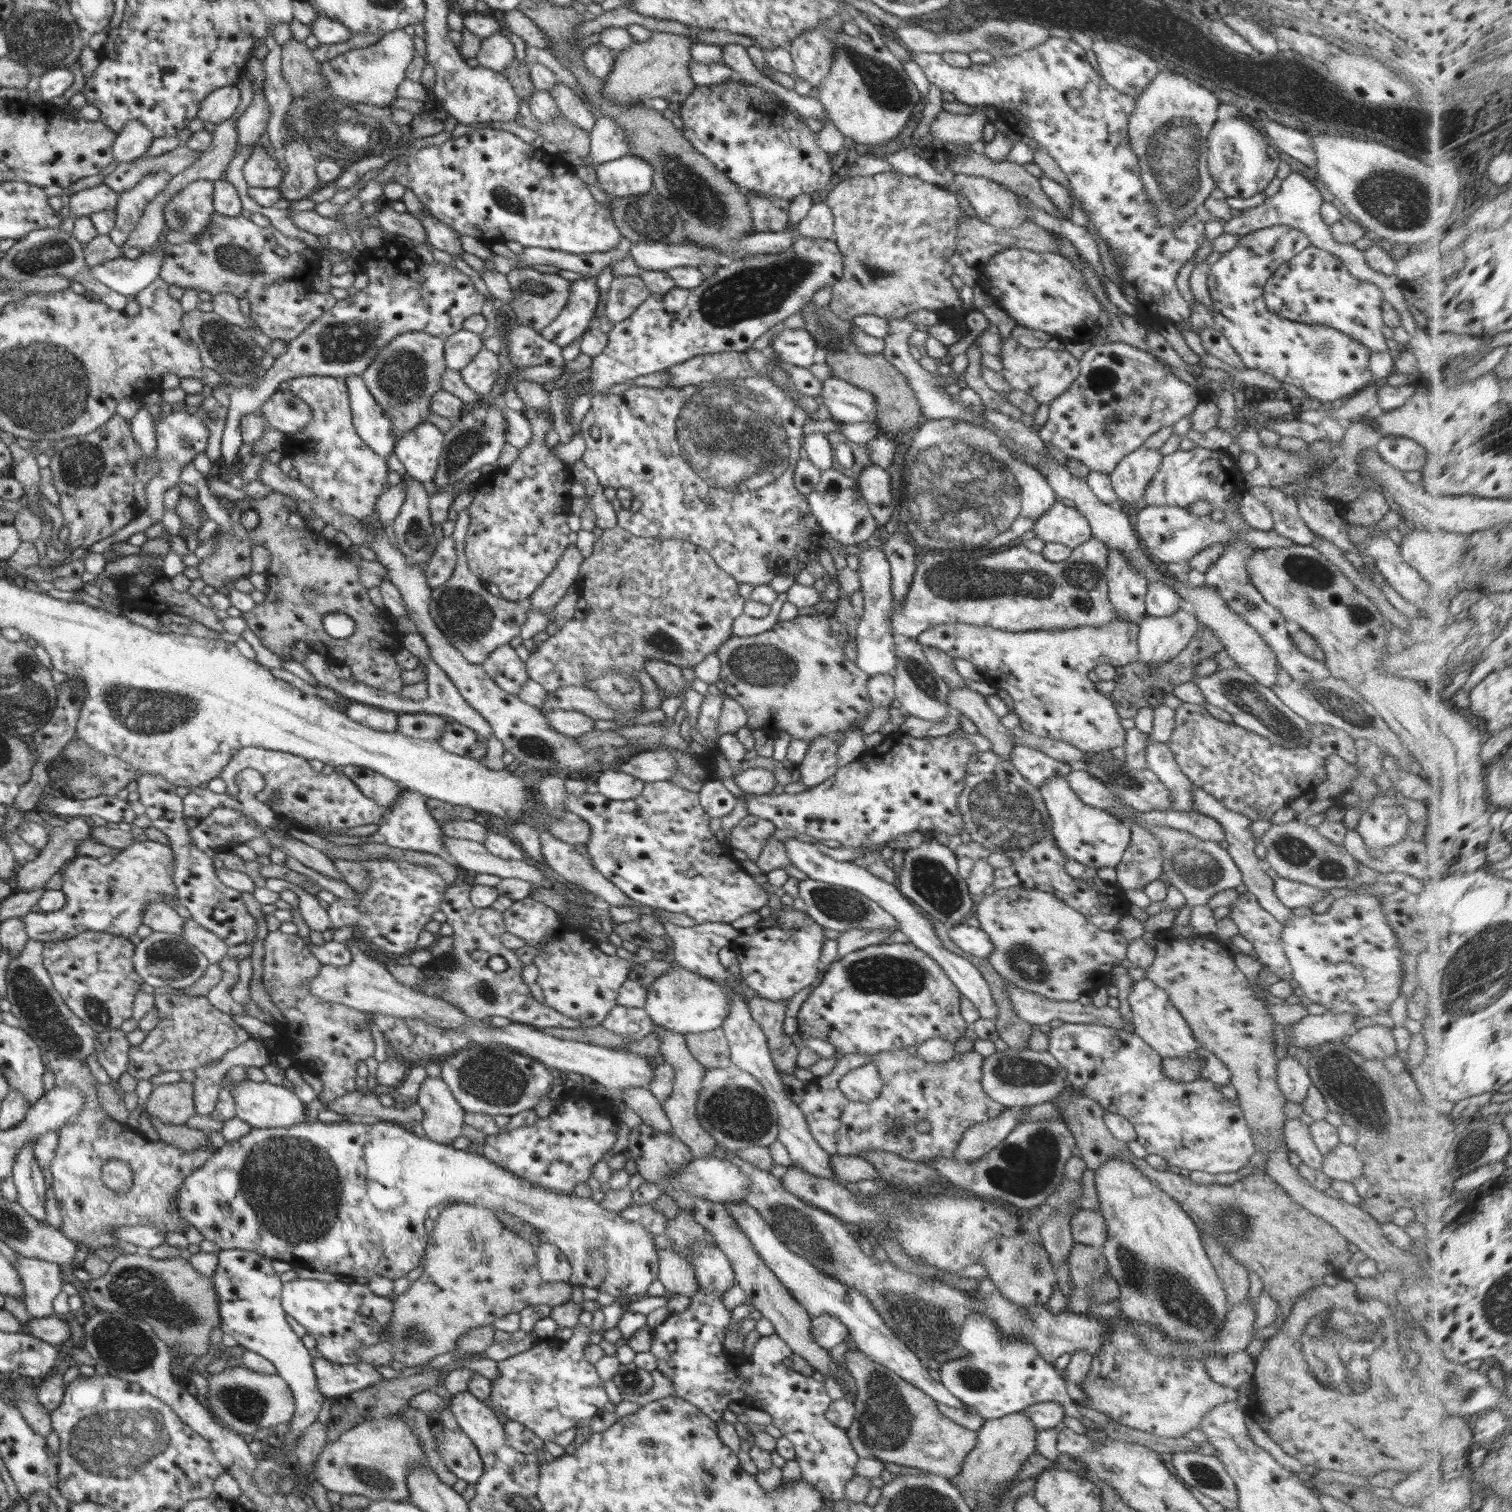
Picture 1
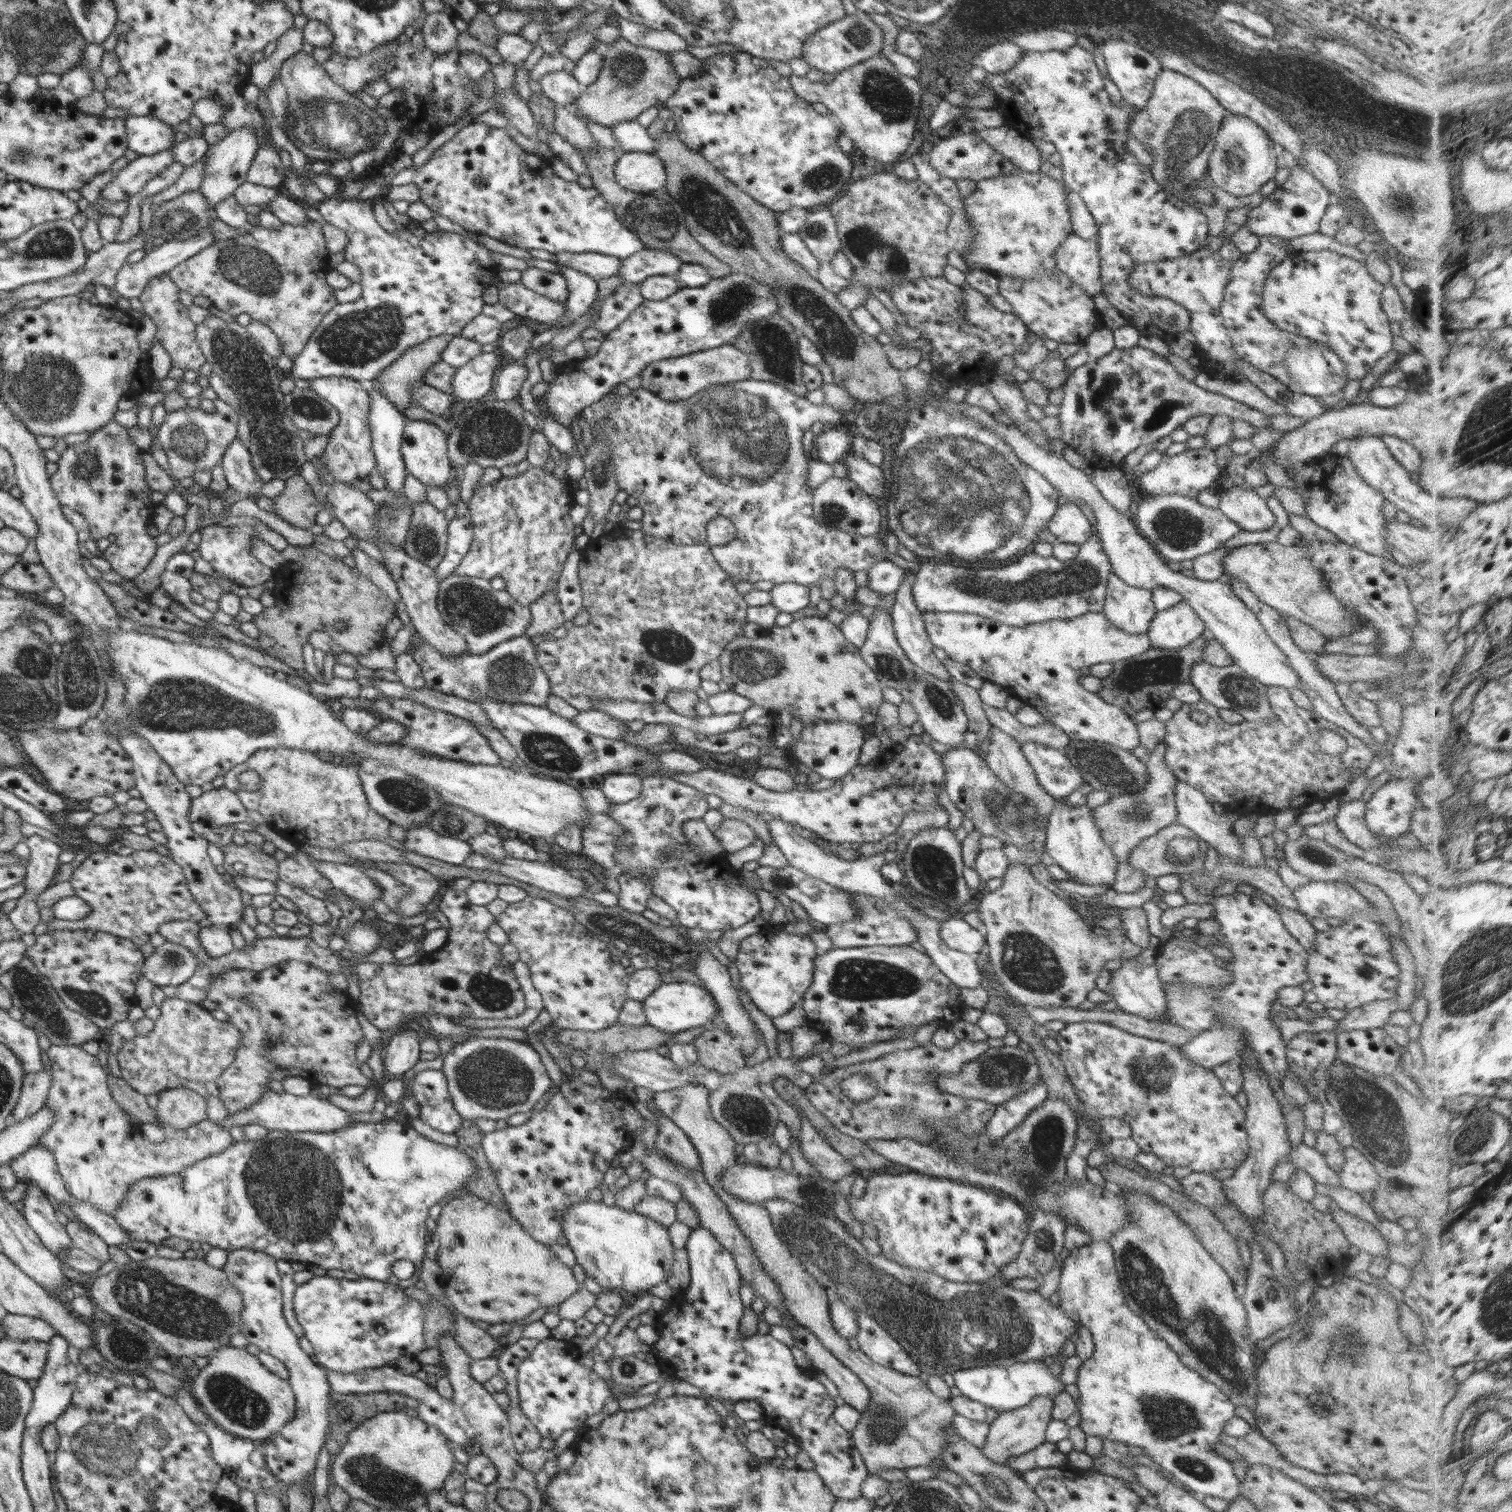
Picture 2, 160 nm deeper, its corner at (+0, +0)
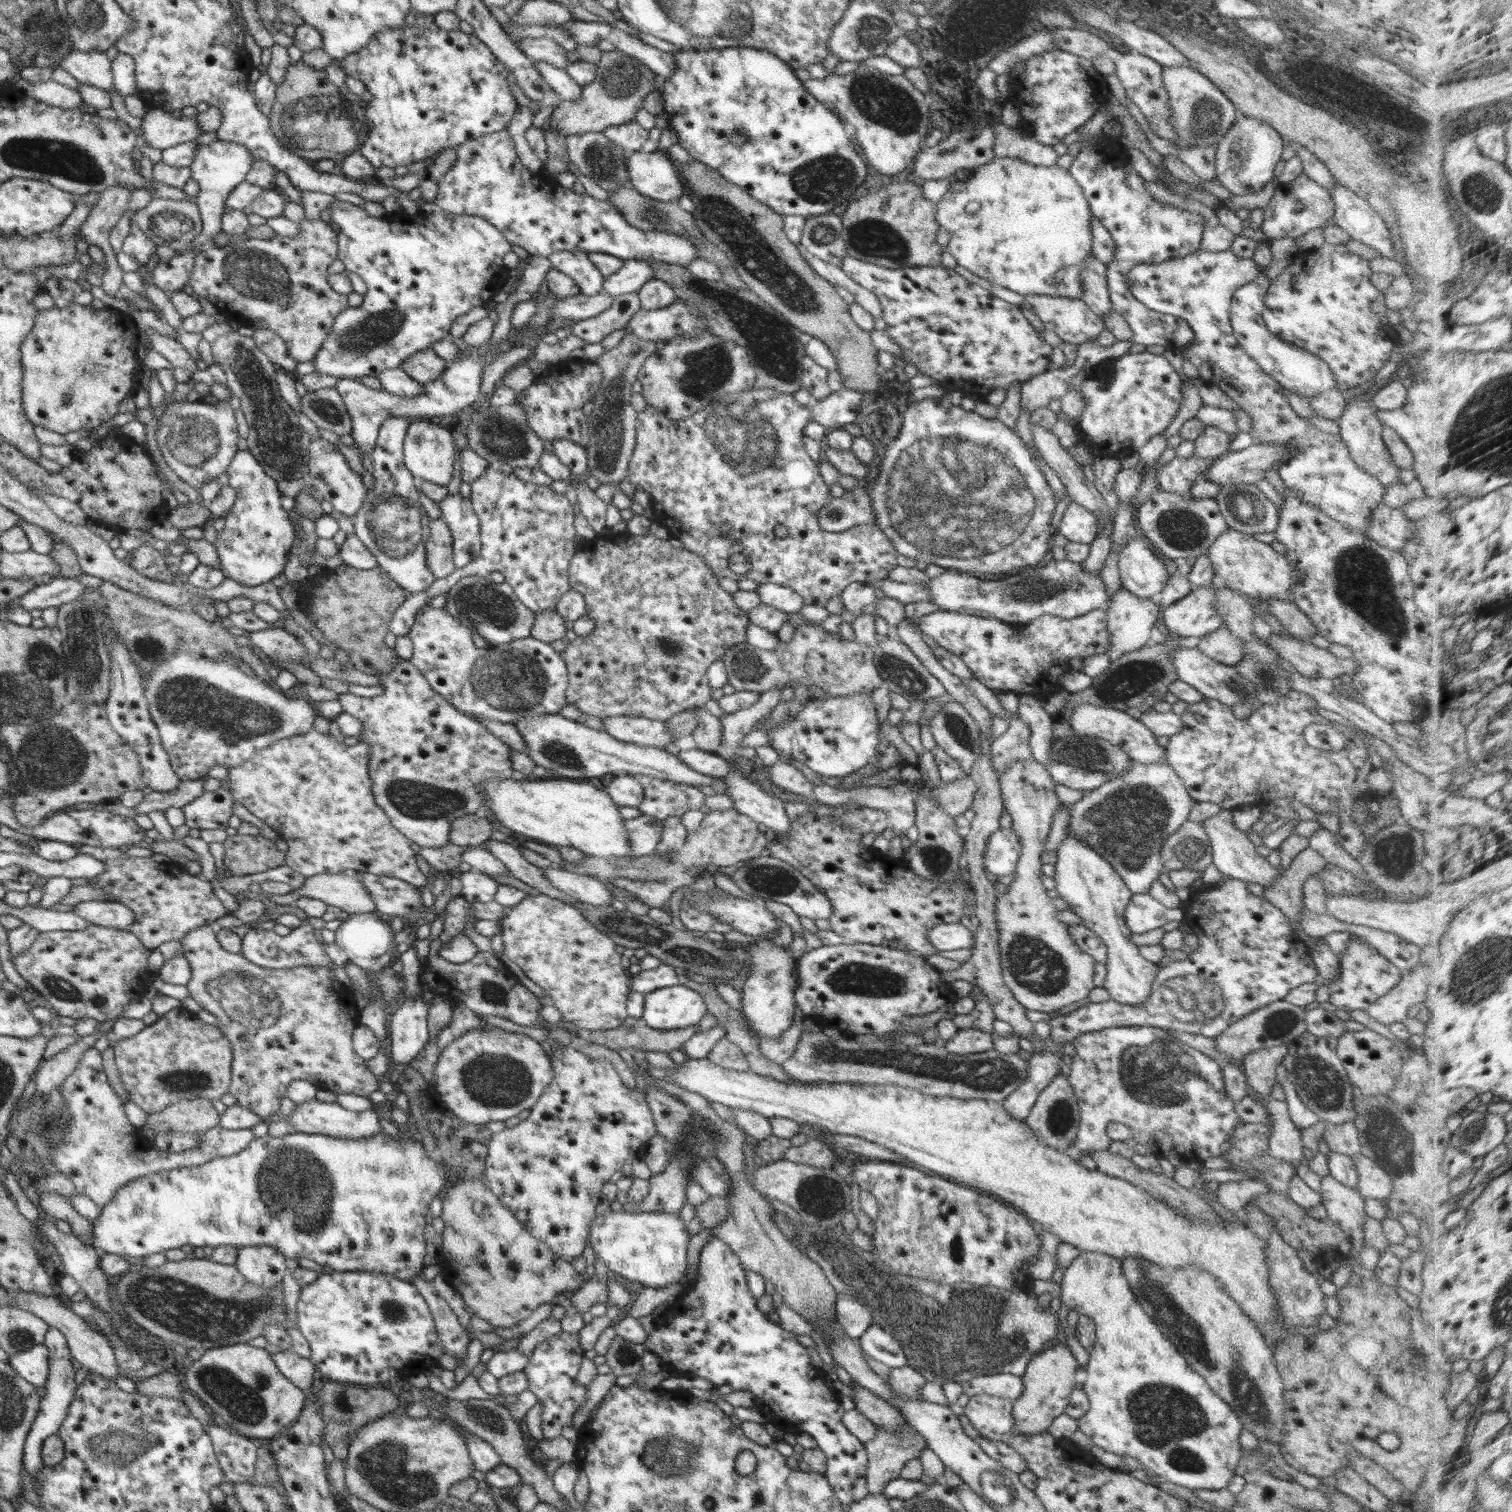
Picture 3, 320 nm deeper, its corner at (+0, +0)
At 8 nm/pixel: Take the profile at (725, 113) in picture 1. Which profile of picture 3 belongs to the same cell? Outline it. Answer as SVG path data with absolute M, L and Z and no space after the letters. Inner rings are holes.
M735 43L732 47L721 49L680 50L673 53L673 60L677 64L676 70L669 77L663 78L664 84L660 94L664 99L663 113L666 113L670 119L669 127L675 132L678 139L677 143L685 148L694 160L706 165L712 171L719 172L726 180L729 180L732 184L737 184L752 198L769 206L774 212L781 214L783 217L800 215L807 218L839 211L852 200L850 196L866 180L868 168L861 157L858 156L859 154L856 153L851 138L845 131L843 121L830 109L826 108L824 103L812 96L811 92L808 92L805 84L801 83L795 75L795 69L790 68L781 58L765 50Z

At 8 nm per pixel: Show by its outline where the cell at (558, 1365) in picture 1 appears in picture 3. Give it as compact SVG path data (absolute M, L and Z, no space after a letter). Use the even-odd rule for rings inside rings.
M560 1332L544 1340L534 1348L534 1352L524 1367L528 1378L528 1390L536 1396L537 1402L544 1405L542 1410L542 1432L546 1439L560 1436L564 1426L572 1426L576 1411L587 1401L586 1388L578 1386L576 1377L585 1351L580 1346L578 1333Z

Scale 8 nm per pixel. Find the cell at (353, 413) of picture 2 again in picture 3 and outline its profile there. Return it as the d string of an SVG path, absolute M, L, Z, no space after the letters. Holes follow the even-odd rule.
M469 357L458 362L448 363L443 376L436 382L424 384L424 392L418 396L402 398L382 390L365 386L350 377L340 378L335 386L340 398L352 420L352 433L356 449L364 454L370 454L375 448L378 439L378 429L382 423L392 417L404 417L404 419L417 419L430 417L444 421L453 420L455 413L461 412L468 406L476 406L484 396L481 393L482 375L487 362L480 361L479 357Z

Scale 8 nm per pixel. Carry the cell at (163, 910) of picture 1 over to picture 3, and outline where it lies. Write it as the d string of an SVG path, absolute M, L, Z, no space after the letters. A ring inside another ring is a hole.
M212 925L198 927L185 934L180 942L183 944L183 957L190 963L191 980L188 982L186 989L190 992L190 996L198 1002L202 1010L208 1010L210 1014L214 1014L219 1020L217 1027L224 1033L224 1036L230 1041L230 1046L233 1052L233 1061L231 1066L231 1083L229 1092L236 1098L236 1102L241 1107L247 1108L263 1120L273 1118L280 1114L280 1099L285 1096L288 1085L293 1080L307 1080L322 1090L330 1090L330 1092L357 1094L358 1096L368 1097L375 1090L379 1090L379 1080L375 1074L372 1074L367 1067L367 1061L356 1054L353 1047L352 1035L356 1025L359 1022L360 1010L355 1004L353 992L350 988L338 982L335 972L328 968L320 968L320 966L297 966L290 969L270 970L268 968L260 968L260 965L254 964L244 958L240 953L231 953L224 950L220 946L216 938L216 928Z

